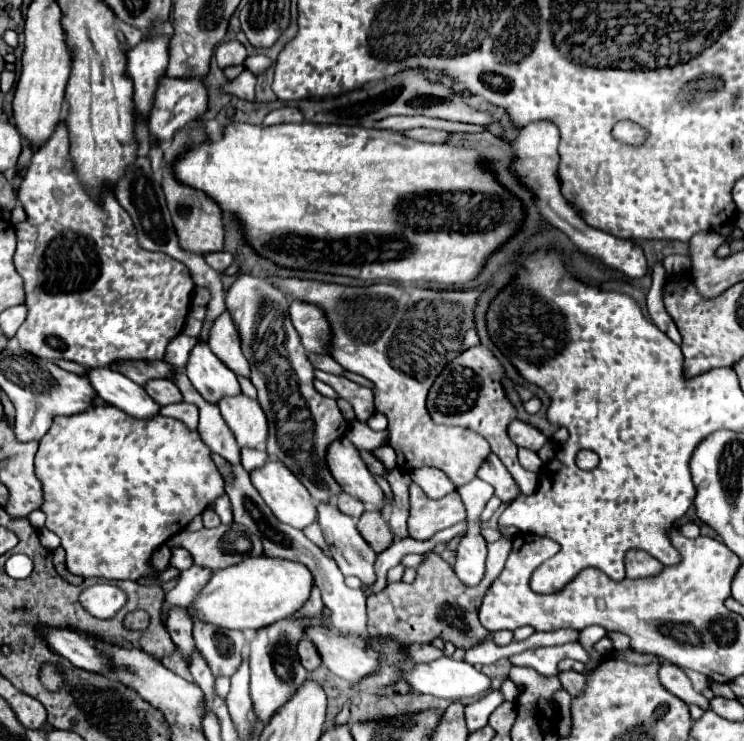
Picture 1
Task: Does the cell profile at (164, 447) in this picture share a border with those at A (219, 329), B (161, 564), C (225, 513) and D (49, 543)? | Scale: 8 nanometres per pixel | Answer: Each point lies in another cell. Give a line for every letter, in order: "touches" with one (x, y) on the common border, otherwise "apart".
A: apart
B: touches (152, 555)
C: touches (217, 497)
D: touches (53, 533)

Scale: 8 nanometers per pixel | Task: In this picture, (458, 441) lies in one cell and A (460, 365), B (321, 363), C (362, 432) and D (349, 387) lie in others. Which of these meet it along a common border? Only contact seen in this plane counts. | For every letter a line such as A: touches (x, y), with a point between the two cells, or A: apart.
A: touches (452, 425)
B: touches (338, 363)
C: touches (388, 436)
D: touches (373, 400)

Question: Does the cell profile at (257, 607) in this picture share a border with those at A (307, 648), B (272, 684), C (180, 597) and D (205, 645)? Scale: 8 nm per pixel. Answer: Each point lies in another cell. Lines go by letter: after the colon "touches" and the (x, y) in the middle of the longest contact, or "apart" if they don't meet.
A: apart
B: touches (273, 622)
C: touches (200, 589)
D: touches (218, 626)

